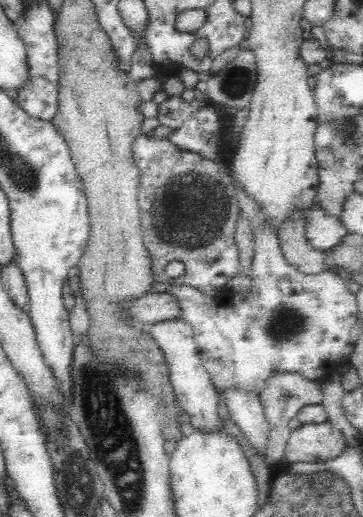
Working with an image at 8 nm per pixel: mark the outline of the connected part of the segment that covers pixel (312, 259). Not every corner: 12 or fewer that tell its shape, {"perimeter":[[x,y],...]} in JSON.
{"perimeter":[[293,211],[278,228],[285,260],[303,274],[327,269],[308,243],[306,219]]}

